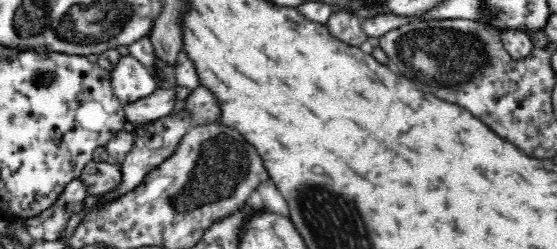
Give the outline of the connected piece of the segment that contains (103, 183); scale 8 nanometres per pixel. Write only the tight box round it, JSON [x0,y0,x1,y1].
[80,159,121,196]

